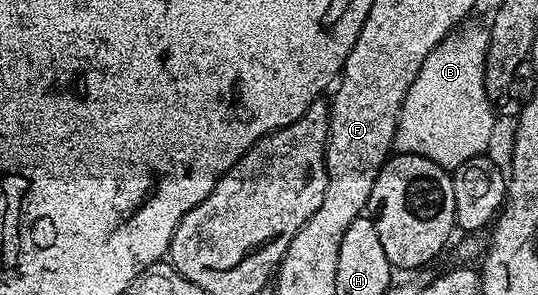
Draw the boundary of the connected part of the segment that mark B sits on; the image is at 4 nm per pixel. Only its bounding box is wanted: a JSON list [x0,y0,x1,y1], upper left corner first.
[392,23,494,171]

